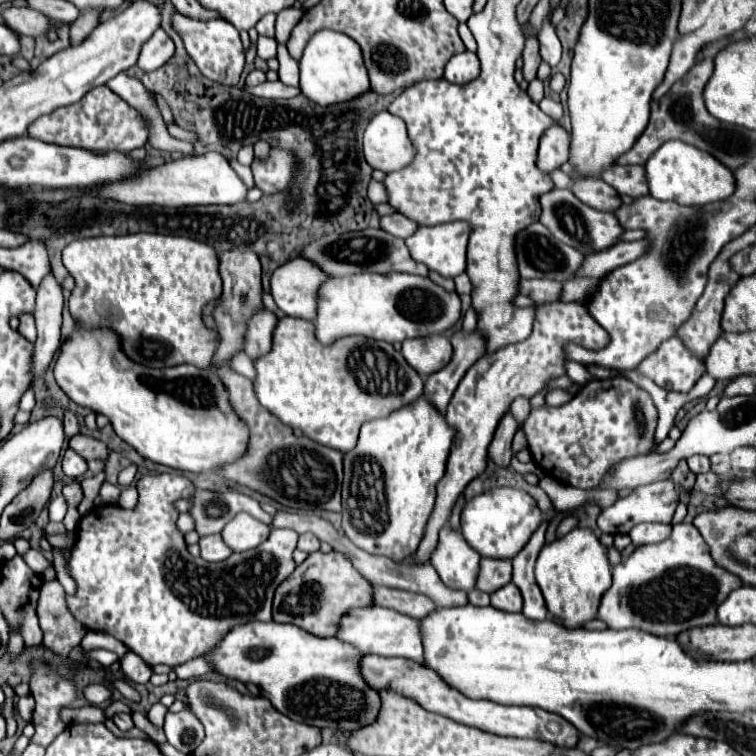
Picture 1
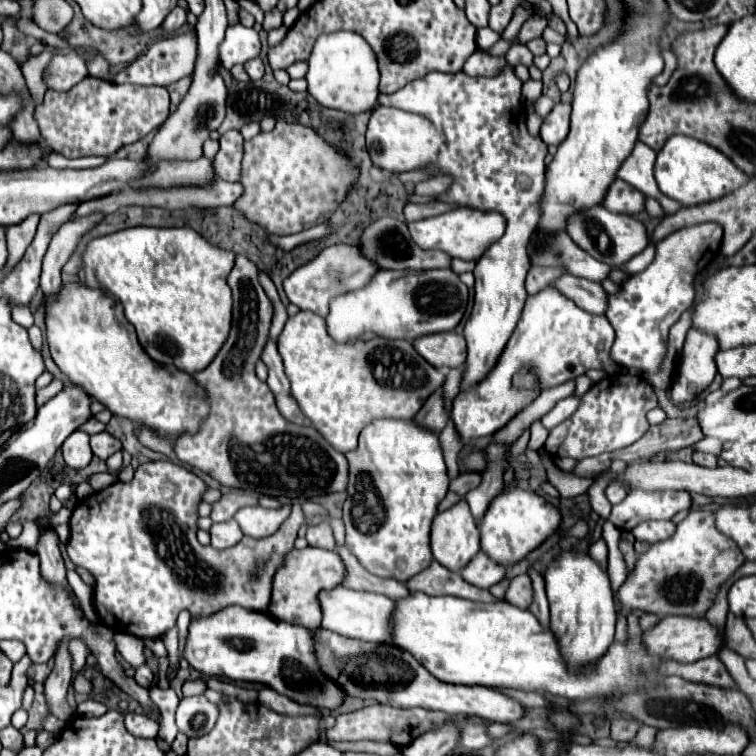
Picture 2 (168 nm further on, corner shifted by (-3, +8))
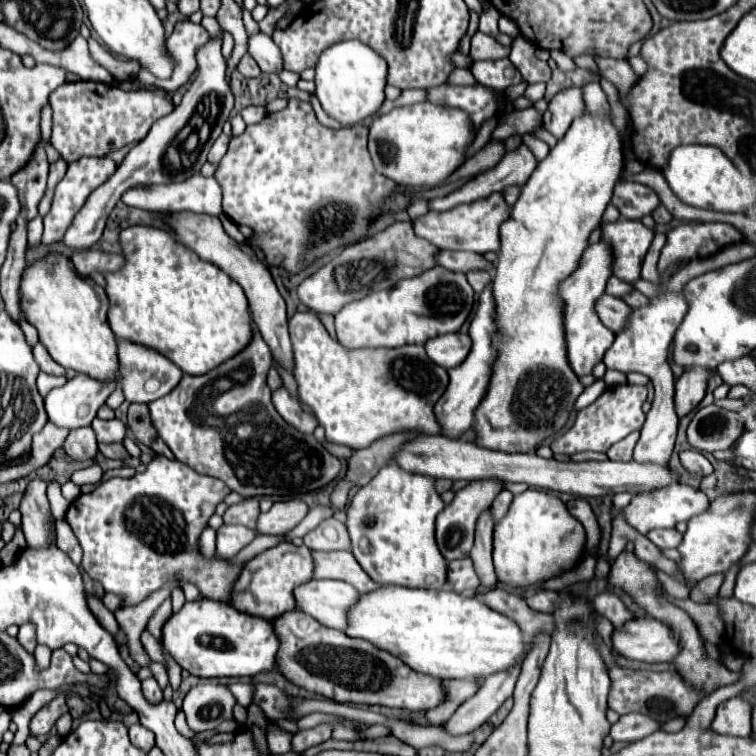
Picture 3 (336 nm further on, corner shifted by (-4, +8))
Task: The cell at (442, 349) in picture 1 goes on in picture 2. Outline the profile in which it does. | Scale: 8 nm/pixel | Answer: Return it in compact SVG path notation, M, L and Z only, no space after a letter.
M438 332L414 340L414 348L434 368L446 372L466 362L466 340L456 332Z

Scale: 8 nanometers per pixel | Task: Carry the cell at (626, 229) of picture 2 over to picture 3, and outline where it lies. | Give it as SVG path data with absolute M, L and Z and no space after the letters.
M617 220L603 226L603 240L609 242L615 254L613 274L623 282L641 278L641 264L653 240L653 230L645 228L641 220Z

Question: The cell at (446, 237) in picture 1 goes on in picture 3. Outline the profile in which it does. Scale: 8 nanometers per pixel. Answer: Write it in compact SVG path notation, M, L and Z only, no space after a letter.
M495 192L489 194L487 198L479 200L479 202L471 202L471 204L463 204L463 206L453 206L451 210L445 212L429 212L421 218L417 218L413 222L415 226L415 234L429 240L433 246L441 248L441 250L469 250L469 252L479 252L485 254L489 250L499 252L499 226L509 218L509 206L507 202L503 202L503 192Z

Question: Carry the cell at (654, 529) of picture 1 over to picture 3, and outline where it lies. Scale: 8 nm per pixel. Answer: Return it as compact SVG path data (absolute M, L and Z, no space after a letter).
M669 528L669 530L651 530L651 532L647 534L647 538L649 538L655 546L659 546L661 550L665 550L665 548L677 548L679 542L683 540L683 536L681 536L675 528Z

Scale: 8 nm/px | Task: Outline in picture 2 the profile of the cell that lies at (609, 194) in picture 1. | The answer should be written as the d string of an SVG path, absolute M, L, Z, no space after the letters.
M616 178L602 204L610 210L610 212L622 212L622 214L634 214L634 212L640 212L644 208L644 196L642 192L638 192L636 188L632 188L630 184L622 182L620 178Z

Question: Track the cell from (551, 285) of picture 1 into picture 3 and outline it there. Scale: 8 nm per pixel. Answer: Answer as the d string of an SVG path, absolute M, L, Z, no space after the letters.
M603 294L597 302L597 314L601 322L617 334L619 330L623 330L623 322L627 322L627 314L631 314L631 308L623 300Z

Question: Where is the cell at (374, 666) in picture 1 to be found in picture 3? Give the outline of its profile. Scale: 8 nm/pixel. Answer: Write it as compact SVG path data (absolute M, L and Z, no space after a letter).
M299 610L271 620L271 626L279 634L279 672L299 688L335 702L381 704L407 710L429 710L443 700L443 688L437 678L411 670L399 658L365 640L355 640L341 630L321 626Z

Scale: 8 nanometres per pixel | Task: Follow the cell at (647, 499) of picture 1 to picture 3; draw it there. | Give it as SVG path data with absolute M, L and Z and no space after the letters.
M675 482L675 486L665 486L651 496L645 496L645 494L633 496L631 504L625 508L625 518L641 534L647 534L649 530L655 530L655 528L675 528L679 522L689 522L693 516L703 514L707 506L709 506L709 498L699 488Z

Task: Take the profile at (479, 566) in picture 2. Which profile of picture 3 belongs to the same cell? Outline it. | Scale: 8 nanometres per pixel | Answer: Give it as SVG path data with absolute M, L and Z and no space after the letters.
M461 558L455 562L449 562L449 572L447 572L447 582L451 590L455 592L465 592L465 590L475 590L481 586L471 558Z

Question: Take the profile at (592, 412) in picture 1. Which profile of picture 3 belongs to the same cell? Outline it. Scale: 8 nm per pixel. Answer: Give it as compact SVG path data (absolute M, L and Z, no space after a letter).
M623 384L623 386L607 388L591 406L579 410L577 420L569 432L565 432L561 438L555 438L551 442L553 452L561 452L561 454L577 454L585 450L607 452L615 442L623 440L633 430L641 430L645 422L645 414L641 406L645 400L647 400L647 386Z

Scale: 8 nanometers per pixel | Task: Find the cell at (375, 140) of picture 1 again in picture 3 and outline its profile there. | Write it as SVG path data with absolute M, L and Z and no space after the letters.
M425 100L419 104L395 108L389 114L375 118L369 128L369 154L375 168L399 186L437 186L465 162L465 152L475 140L475 134L477 130L471 130L471 122L467 122L467 114L463 114L463 110L435 106L433 102Z

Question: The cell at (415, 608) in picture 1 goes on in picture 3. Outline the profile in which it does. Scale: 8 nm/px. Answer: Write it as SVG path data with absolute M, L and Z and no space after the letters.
M311 552L315 556L315 578L331 578L331 580L343 580L351 586L355 586L361 594L373 592L381 588L377 582L373 582L365 570L361 570L355 556L345 552Z

